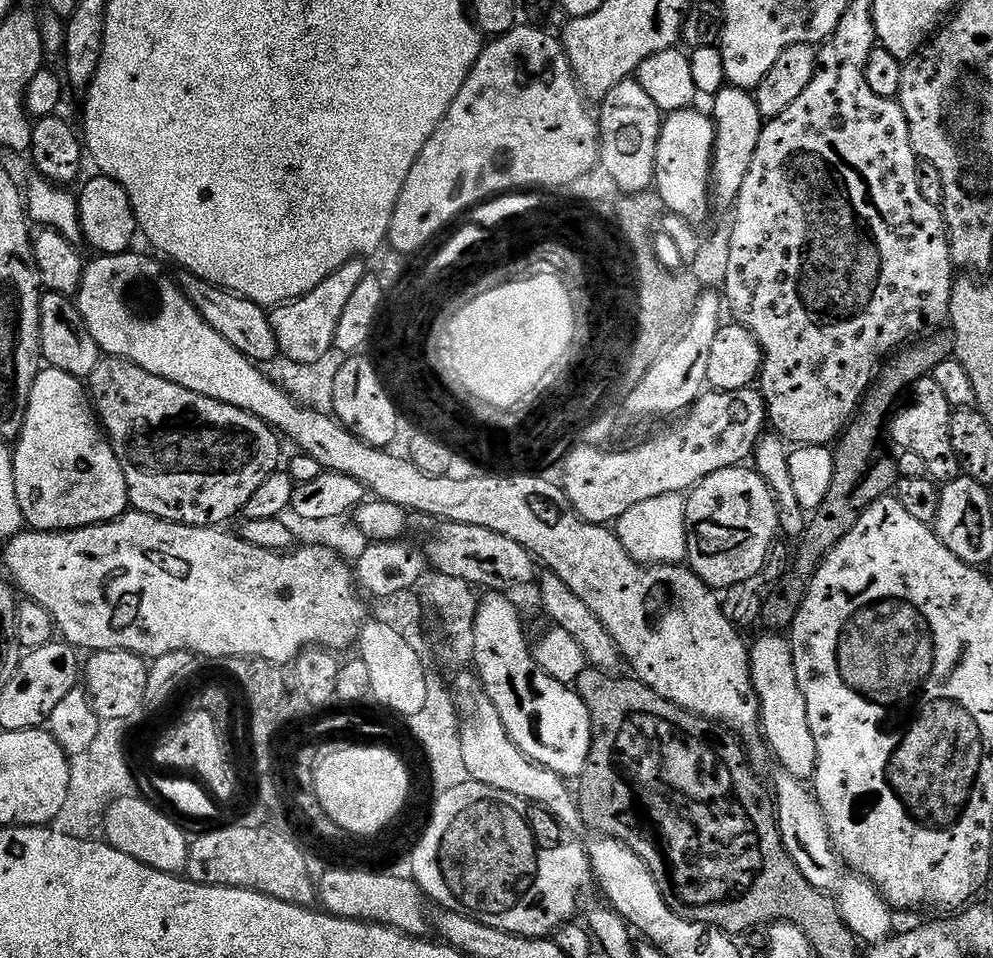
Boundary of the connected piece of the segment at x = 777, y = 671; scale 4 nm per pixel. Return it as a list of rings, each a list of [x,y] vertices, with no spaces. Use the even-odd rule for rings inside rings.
[[[764,636],[756,645],[753,643],[750,648],[752,678],[762,705],[762,729],[772,743],[773,754],[780,759],[791,779],[808,782],[815,777],[816,763],[820,759],[810,730],[806,698],[796,673],[794,648],[789,641],[788,644],[780,636]]]

